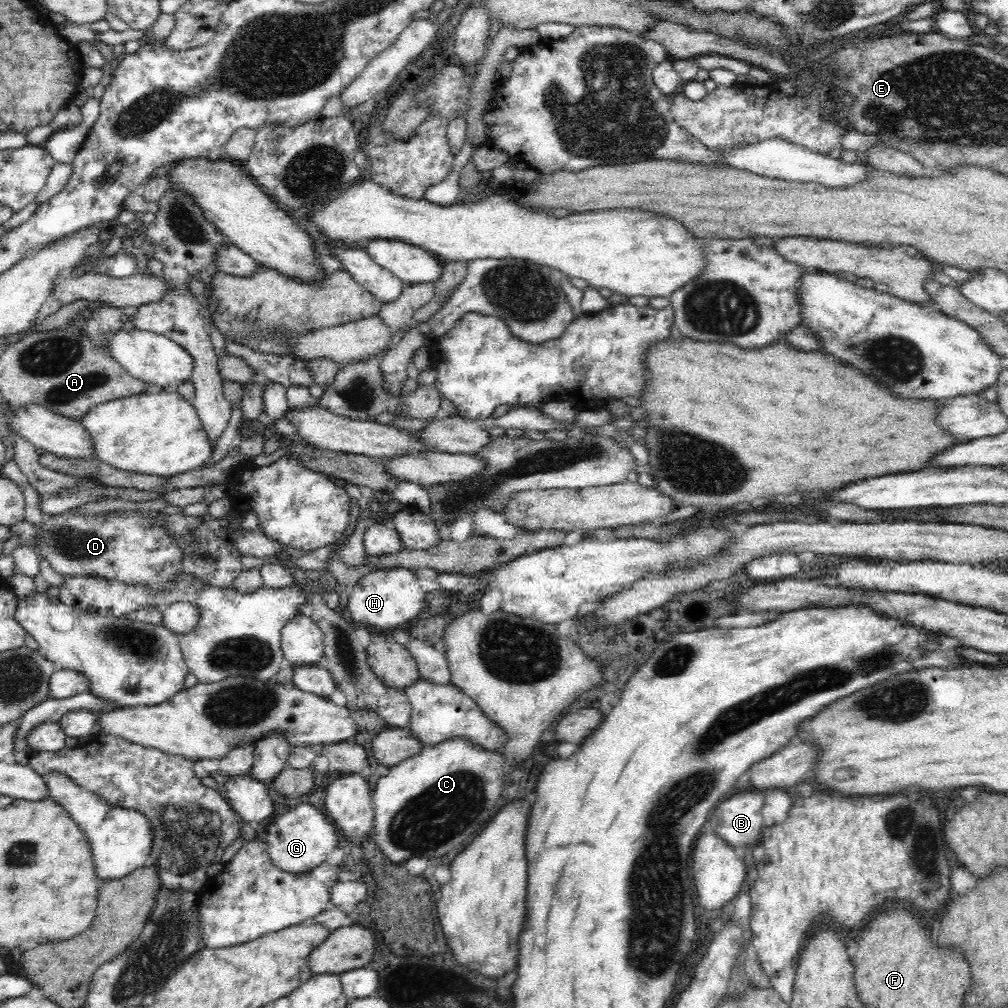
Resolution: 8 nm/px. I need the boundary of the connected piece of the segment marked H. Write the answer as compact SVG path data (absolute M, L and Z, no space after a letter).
M398 568L368 572L358 580L358 585L353 588L348 598L349 616L354 618L354 624L368 624L378 630L398 628L410 622L422 610L426 589L427 586L417 577L414 569Z

